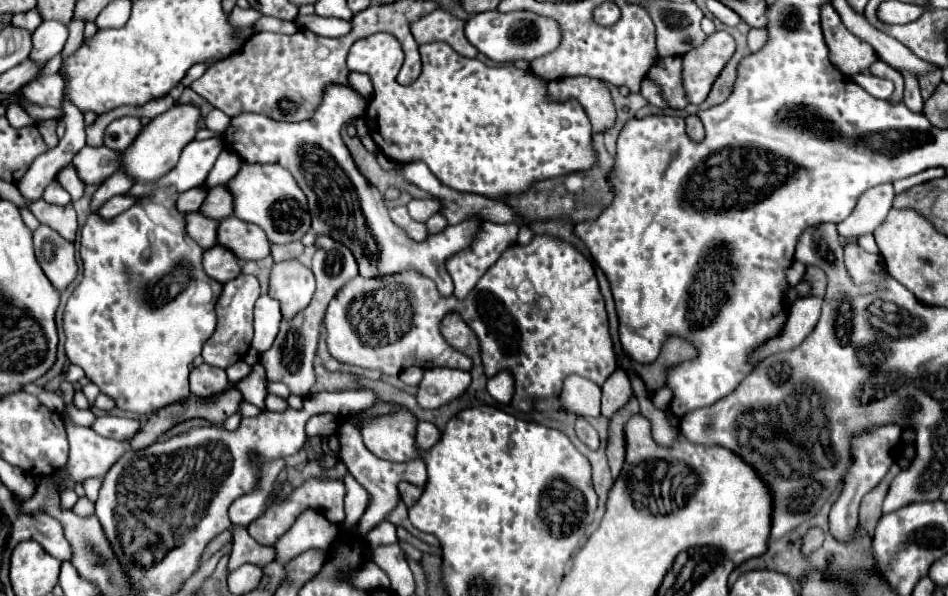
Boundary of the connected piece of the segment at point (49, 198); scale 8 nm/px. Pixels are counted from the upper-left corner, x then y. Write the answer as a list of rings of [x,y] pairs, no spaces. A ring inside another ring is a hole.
[[[52,181],[44,191],[44,199],[52,205],[64,206],[70,203],[71,198],[69,193],[62,188],[58,181]]]

